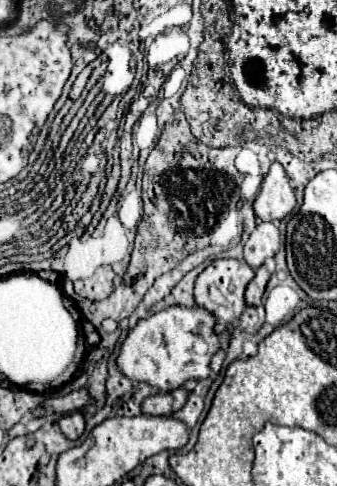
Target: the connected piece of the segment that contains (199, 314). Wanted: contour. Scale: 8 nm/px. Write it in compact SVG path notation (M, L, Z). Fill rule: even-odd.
M174 305L168 307L160 313L154 313L148 319L142 319L136 323L134 329L130 329L130 333L126 335L126 339L122 341L120 347L120 355L116 359L118 369L122 371L122 375L126 375L132 381L140 381L140 383L148 383L152 387L158 387L162 393L174 391L178 387L182 387L188 379L206 379L208 377L208 365L212 355L224 347L228 341L228 333L214 333L214 315L202 307L182 307L182 305Z

